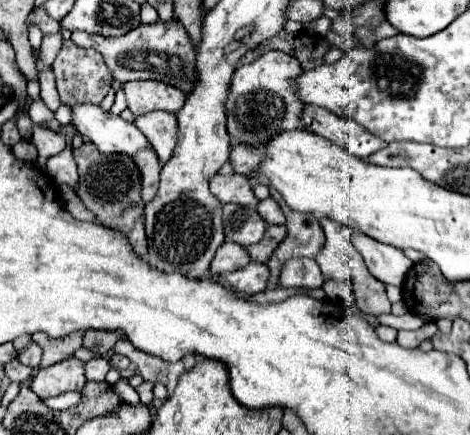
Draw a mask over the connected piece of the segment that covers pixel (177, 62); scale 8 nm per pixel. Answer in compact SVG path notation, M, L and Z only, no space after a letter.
M173 19L169 23L157 21L151 25L141 23L139 27L135 27L133 31L121 37L101 37L101 35L75 31L71 39L79 47L97 49L105 57L105 63L111 69L115 81L127 83L127 81L137 81L137 79L153 79L153 81L163 81L167 85L173 85L181 89L185 95L189 95L193 87L197 85L195 47L185 27L181 27L179 19Z

